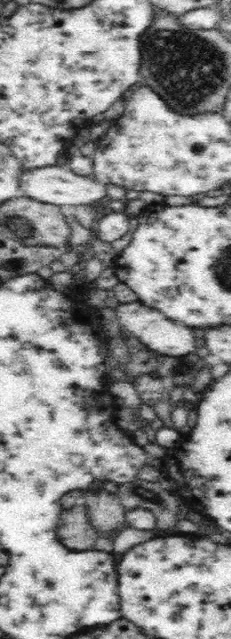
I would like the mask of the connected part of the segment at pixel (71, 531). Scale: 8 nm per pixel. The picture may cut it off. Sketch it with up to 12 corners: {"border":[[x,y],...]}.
{"border":[[86,506],[64,510],[56,534],[72,552],[92,552],[100,538]]}

